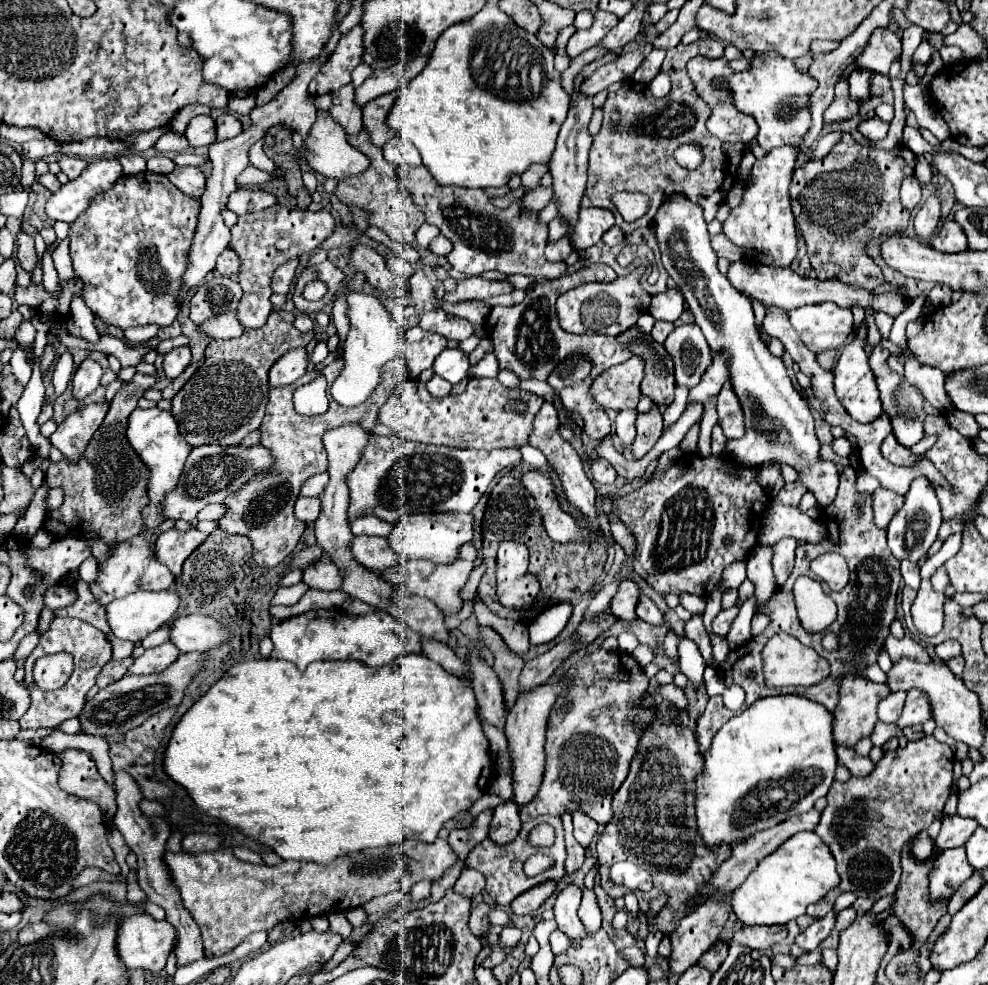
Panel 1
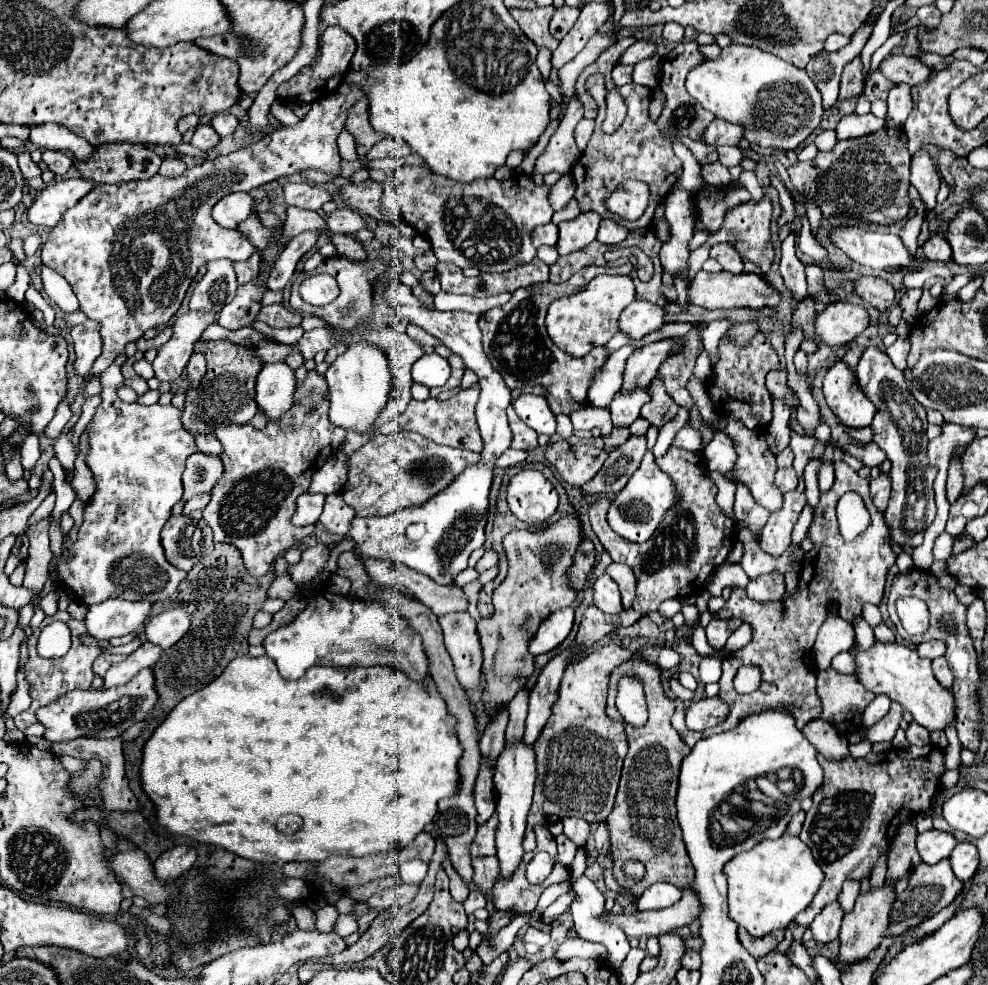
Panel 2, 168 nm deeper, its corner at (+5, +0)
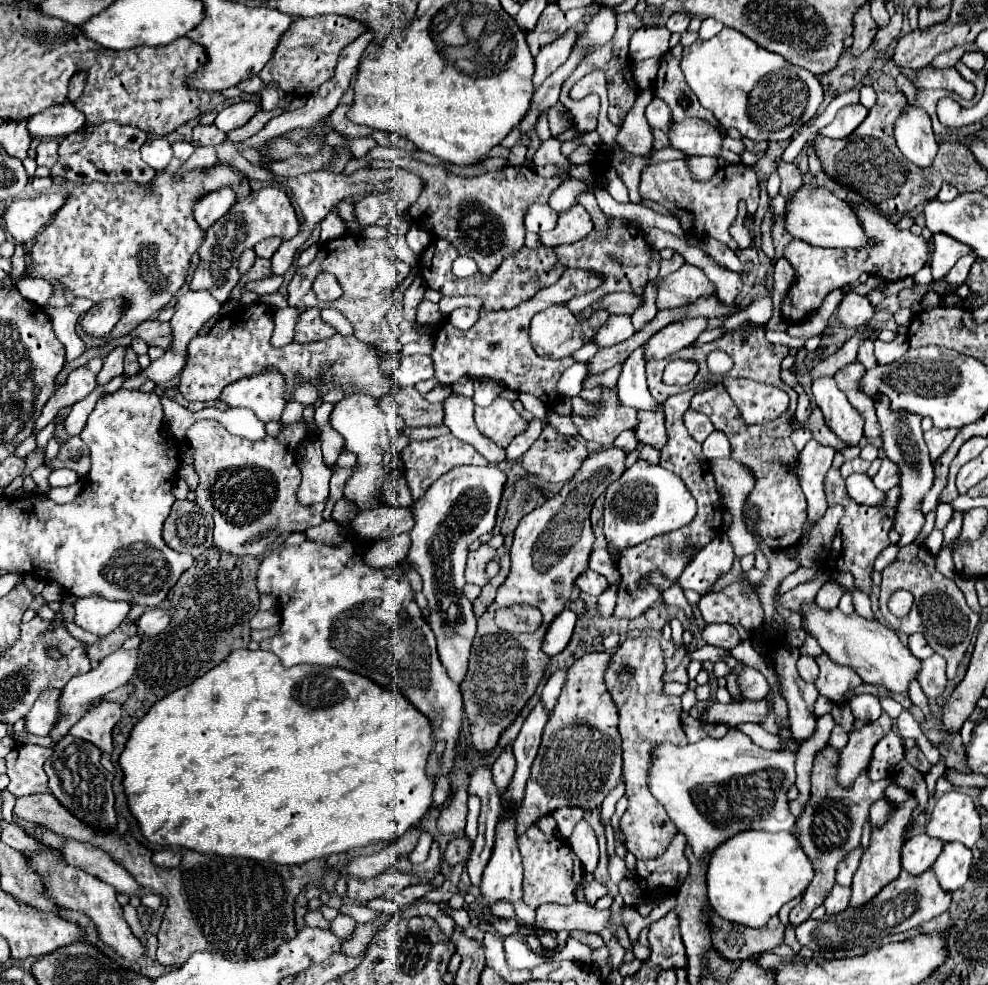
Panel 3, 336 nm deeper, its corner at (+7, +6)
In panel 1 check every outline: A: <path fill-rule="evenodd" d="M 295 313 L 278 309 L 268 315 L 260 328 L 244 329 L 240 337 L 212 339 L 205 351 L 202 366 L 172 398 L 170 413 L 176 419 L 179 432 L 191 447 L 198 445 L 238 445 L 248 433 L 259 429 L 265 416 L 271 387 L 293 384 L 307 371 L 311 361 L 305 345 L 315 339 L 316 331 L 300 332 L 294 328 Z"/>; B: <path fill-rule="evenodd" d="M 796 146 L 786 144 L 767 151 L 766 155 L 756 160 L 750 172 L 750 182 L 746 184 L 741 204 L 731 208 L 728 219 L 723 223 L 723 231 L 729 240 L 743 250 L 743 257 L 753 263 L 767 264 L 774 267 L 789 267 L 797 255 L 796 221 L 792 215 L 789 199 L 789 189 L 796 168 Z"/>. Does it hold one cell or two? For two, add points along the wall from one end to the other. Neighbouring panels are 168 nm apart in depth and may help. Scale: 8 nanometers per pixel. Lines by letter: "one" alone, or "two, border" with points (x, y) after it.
A: two, border (304, 347), (298, 346), (288, 349), (269, 368), (268, 382), (271, 386)
B: one

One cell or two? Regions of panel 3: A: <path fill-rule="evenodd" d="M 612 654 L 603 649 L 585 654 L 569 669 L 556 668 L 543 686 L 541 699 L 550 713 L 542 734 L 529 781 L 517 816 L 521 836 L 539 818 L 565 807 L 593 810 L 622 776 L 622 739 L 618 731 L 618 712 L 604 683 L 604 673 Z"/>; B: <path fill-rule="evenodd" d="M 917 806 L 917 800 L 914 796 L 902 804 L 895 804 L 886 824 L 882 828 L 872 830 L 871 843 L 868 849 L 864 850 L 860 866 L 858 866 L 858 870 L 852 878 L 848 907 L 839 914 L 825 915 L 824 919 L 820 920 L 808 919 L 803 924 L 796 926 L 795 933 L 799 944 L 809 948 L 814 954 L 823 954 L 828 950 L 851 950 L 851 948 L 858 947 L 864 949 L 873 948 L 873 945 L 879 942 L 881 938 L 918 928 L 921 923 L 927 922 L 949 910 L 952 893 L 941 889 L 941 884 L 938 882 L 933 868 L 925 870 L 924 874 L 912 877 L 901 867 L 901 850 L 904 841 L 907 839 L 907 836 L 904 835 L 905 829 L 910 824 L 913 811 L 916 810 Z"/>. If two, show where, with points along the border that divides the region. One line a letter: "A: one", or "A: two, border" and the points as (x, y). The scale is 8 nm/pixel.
A: two, border (568, 669), (556, 702), (549, 712)
B: two, border (902, 870), (868, 902), (862, 906), (848, 907)

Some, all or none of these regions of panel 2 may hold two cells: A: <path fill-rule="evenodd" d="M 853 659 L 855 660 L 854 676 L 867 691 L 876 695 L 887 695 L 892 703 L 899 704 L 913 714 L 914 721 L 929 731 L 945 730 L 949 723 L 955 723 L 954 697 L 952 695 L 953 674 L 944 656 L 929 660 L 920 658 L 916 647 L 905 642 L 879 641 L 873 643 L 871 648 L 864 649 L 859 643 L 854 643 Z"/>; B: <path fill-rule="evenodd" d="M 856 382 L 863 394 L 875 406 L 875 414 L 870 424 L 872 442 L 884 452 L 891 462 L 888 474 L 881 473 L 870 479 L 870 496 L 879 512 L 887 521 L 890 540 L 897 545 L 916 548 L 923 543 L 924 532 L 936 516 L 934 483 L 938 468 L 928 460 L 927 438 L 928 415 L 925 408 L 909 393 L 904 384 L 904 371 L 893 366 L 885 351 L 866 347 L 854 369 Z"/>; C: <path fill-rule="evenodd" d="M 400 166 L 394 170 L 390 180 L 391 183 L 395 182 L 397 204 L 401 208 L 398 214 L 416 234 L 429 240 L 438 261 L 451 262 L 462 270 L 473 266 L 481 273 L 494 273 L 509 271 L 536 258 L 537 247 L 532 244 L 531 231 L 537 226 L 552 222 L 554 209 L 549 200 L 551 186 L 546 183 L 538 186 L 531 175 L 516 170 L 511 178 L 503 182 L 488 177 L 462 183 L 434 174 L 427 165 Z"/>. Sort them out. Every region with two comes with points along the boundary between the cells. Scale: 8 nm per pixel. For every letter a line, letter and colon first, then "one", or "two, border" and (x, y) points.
A: two, border (932, 660), (931, 671), (933, 676), (943, 687), (951, 689)
B: two, border (887, 475), (891, 480), (891, 491), (884, 512)
C: one

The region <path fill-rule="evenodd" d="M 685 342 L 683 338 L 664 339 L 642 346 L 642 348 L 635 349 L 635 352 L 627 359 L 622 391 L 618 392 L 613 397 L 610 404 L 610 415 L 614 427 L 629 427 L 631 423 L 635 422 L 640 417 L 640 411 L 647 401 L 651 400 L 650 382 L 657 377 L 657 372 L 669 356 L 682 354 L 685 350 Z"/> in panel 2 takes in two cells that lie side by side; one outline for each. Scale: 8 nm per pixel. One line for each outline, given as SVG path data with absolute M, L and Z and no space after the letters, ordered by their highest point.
M683 338L664 339L635 349L627 359L622 391L627 391L636 385L650 385L657 372L669 356L682 354L685 350Z
M636 385L633 389L618 392L610 404L614 427L629 427L640 417L641 408L650 400L650 385Z

